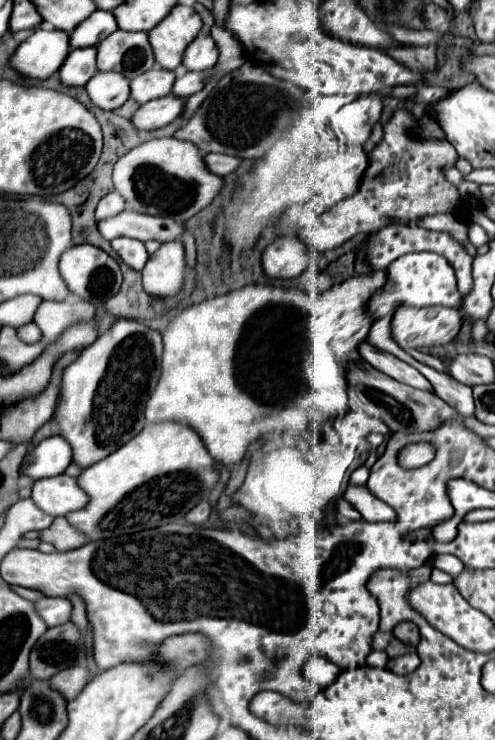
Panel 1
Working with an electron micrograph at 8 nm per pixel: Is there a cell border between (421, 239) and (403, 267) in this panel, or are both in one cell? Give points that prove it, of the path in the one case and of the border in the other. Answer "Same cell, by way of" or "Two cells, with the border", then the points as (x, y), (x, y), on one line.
Two cells, with the border (386, 269), (400, 256), (416, 252), (440, 254), (440, 256), (444, 256), (448, 260), (455, 270), (457, 287), (463, 297)

